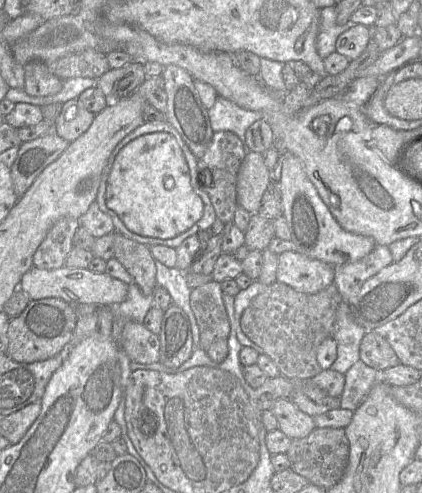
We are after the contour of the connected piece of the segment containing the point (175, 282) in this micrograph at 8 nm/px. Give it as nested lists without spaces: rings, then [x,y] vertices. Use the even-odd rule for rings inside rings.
[[[155,260],[155,266],[157,286],[165,288],[171,295],[173,303],[187,314],[191,324],[193,346],[198,348],[200,346],[200,331],[190,305],[192,289],[190,289],[186,281],[185,272],[187,271],[181,271],[177,267],[169,268],[157,260]]]

